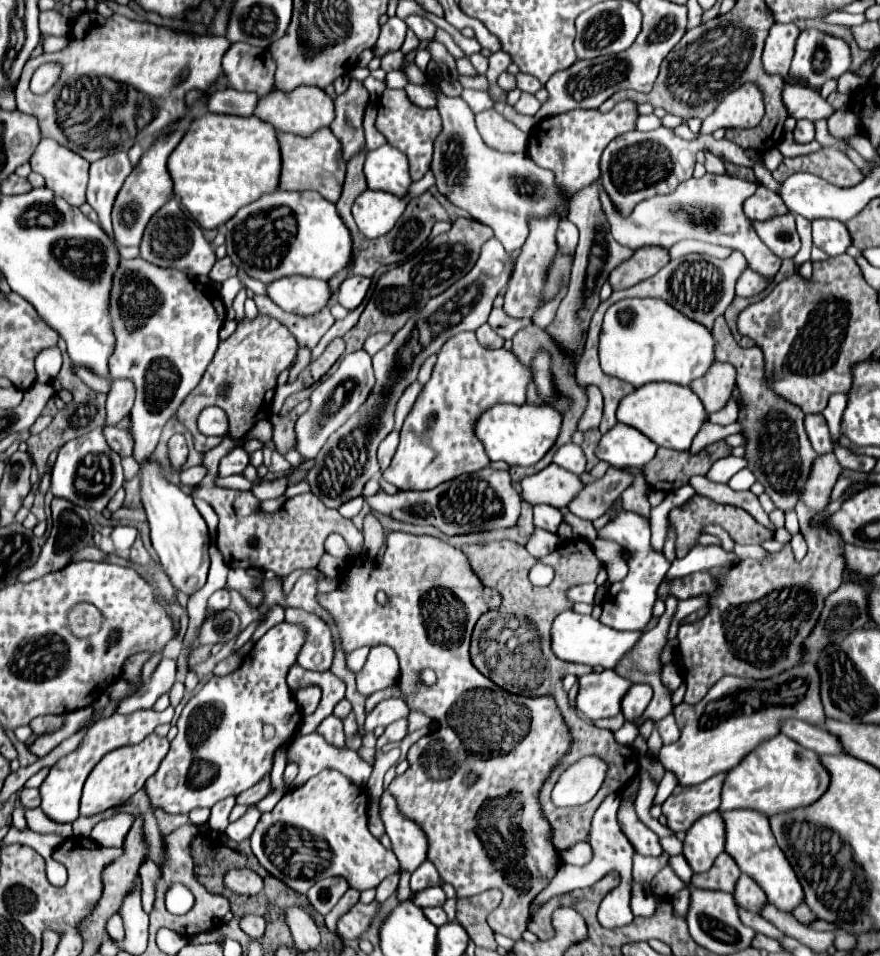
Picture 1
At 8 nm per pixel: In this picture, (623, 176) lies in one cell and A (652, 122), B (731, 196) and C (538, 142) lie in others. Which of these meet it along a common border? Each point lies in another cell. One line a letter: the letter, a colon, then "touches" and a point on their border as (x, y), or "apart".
A: touches (647, 130)
B: touches (640, 200)
C: touches (606, 146)

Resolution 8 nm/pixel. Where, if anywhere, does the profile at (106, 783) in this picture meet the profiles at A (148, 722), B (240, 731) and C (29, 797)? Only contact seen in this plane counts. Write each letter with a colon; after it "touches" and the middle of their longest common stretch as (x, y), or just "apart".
A: touches (100, 760)
B: touches (158, 765)
C: apart

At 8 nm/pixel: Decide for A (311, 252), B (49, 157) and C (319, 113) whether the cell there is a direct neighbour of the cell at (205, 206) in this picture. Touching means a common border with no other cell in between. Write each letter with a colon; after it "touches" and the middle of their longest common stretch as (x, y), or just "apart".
A: touches (248, 204)
B: apart
C: touches (264, 121)

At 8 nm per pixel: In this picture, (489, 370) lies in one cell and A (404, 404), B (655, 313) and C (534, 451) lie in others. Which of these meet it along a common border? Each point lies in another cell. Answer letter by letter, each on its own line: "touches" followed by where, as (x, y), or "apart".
A: touches (411, 408)
B: apart
C: touches (480, 415)

